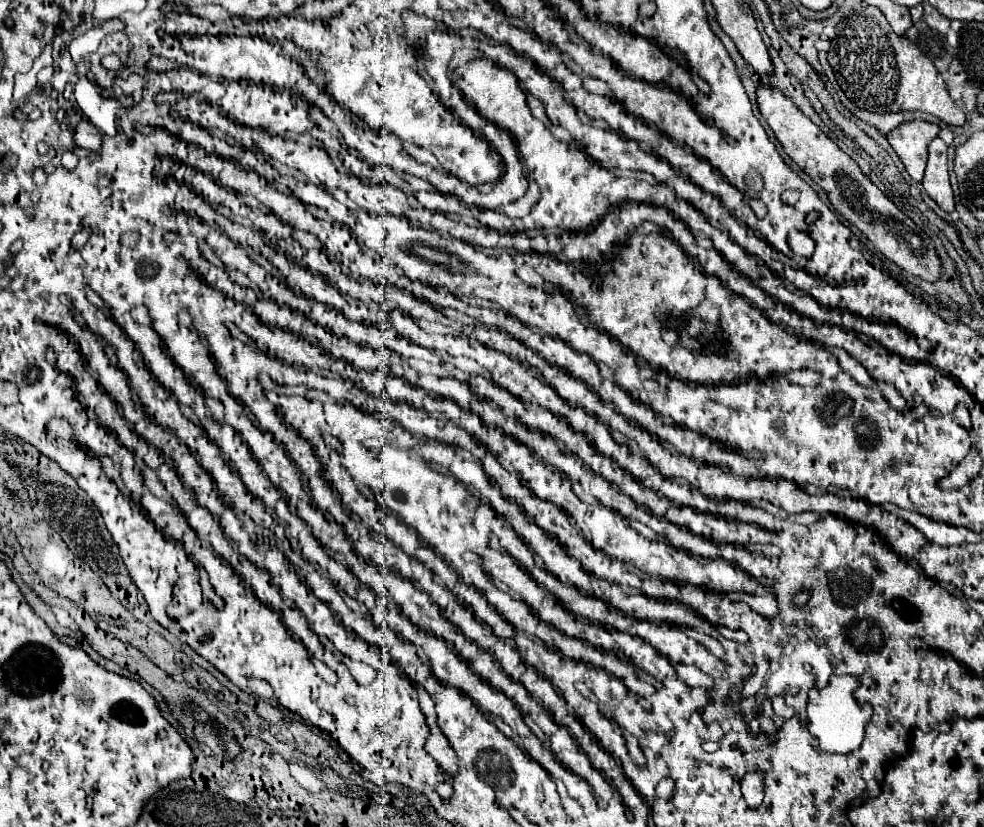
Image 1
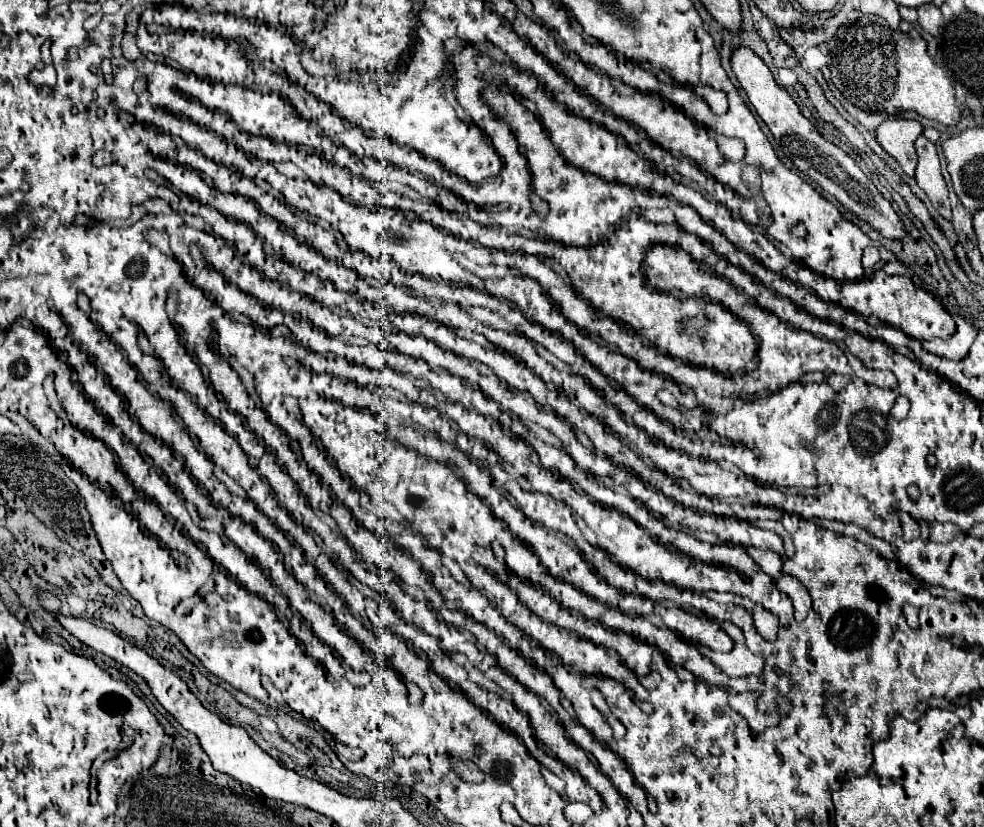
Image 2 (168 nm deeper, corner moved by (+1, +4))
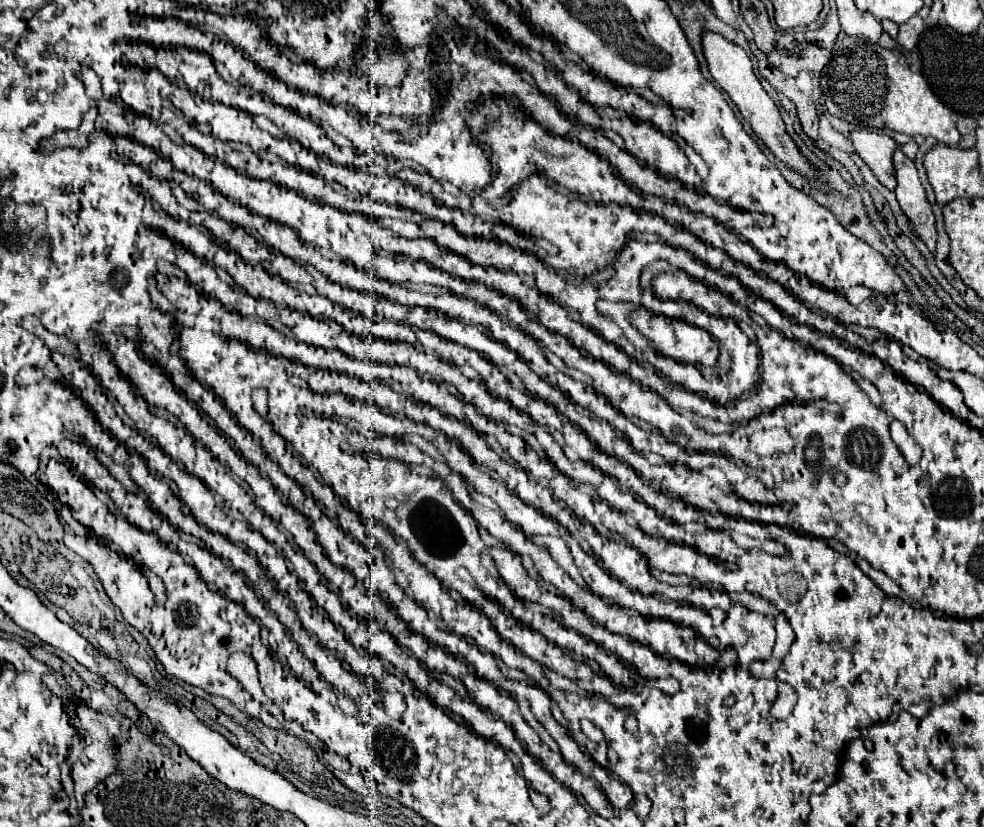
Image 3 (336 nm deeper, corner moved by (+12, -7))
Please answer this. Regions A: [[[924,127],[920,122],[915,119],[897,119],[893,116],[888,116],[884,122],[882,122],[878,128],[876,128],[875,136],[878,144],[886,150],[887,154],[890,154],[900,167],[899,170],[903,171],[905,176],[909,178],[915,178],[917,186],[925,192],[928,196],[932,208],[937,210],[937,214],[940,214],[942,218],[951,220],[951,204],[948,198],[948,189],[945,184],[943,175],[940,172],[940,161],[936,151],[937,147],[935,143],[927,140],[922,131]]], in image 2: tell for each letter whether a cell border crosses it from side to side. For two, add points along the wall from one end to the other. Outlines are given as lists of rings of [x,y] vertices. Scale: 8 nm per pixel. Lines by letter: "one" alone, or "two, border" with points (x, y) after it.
A: two, border (921, 135), (914, 143), (916, 153), (914, 176)

